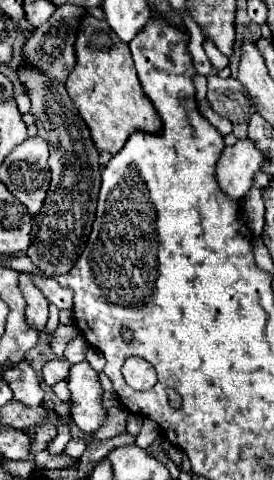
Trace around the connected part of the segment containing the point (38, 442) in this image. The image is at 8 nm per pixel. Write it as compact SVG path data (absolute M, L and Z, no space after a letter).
M53 424L37 426L37 428L35 428L35 438L33 438L33 442L31 442L31 454L35 456L39 450L43 450L43 448L47 446L47 442L55 438L55 434L57 434L57 430L55 430Z

